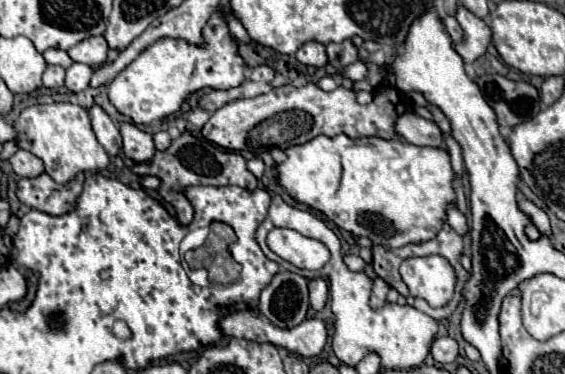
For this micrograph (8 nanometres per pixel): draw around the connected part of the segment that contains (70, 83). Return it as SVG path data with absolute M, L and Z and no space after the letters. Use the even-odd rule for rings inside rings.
M72 64L66 68L64 85L70 92L82 92L88 88L92 76L92 68L88 64Z

